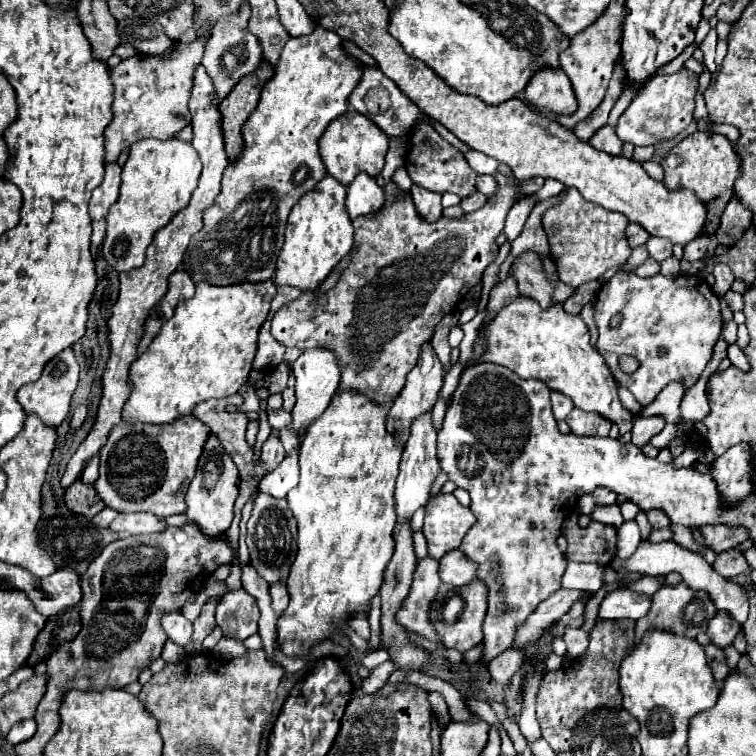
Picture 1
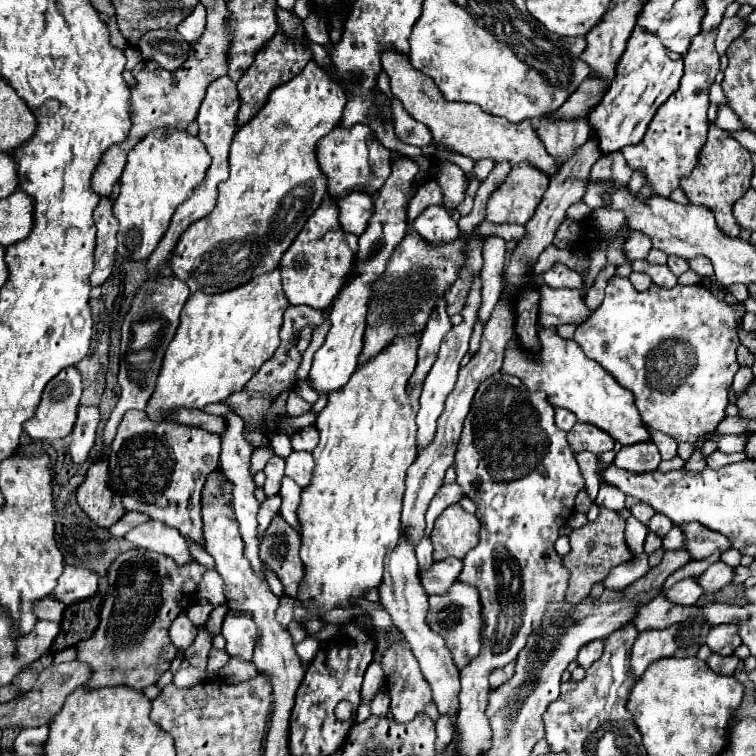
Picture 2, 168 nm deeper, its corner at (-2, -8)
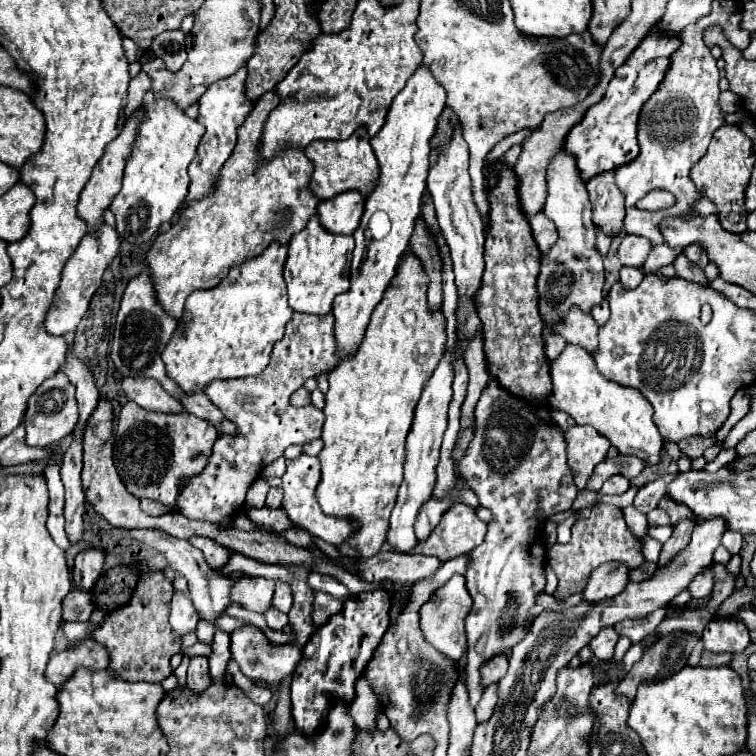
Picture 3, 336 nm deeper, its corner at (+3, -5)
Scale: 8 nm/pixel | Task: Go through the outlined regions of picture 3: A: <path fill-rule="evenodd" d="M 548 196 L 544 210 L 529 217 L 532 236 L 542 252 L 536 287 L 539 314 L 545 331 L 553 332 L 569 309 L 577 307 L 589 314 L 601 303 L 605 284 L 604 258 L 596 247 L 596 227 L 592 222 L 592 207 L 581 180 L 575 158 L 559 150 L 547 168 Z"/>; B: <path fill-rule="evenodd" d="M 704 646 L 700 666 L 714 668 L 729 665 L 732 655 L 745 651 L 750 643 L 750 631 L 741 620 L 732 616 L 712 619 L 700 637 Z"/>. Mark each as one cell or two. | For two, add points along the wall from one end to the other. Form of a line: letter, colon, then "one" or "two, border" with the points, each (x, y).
A: two, border (542, 211), (554, 224), (557, 231), (556, 242), (542, 254)
B: two, border (704, 650), (709, 649), (711, 651), (732, 654)

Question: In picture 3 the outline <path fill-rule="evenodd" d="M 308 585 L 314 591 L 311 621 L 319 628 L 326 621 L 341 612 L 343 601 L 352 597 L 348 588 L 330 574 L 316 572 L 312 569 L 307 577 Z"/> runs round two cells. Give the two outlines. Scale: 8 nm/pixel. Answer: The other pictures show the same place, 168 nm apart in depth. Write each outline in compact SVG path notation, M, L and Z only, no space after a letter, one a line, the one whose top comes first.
M312 569L308 573L307 581L313 591L331 594L331 596L340 600L340 602L352 597L351 592L348 592L348 588L330 574L316 572L315 569Z
M314 591L314 600L311 621L313 621L313 626L319 628L326 624L326 621L334 616L335 614L341 612L343 607L343 602L337 600L331 594L326 592Z

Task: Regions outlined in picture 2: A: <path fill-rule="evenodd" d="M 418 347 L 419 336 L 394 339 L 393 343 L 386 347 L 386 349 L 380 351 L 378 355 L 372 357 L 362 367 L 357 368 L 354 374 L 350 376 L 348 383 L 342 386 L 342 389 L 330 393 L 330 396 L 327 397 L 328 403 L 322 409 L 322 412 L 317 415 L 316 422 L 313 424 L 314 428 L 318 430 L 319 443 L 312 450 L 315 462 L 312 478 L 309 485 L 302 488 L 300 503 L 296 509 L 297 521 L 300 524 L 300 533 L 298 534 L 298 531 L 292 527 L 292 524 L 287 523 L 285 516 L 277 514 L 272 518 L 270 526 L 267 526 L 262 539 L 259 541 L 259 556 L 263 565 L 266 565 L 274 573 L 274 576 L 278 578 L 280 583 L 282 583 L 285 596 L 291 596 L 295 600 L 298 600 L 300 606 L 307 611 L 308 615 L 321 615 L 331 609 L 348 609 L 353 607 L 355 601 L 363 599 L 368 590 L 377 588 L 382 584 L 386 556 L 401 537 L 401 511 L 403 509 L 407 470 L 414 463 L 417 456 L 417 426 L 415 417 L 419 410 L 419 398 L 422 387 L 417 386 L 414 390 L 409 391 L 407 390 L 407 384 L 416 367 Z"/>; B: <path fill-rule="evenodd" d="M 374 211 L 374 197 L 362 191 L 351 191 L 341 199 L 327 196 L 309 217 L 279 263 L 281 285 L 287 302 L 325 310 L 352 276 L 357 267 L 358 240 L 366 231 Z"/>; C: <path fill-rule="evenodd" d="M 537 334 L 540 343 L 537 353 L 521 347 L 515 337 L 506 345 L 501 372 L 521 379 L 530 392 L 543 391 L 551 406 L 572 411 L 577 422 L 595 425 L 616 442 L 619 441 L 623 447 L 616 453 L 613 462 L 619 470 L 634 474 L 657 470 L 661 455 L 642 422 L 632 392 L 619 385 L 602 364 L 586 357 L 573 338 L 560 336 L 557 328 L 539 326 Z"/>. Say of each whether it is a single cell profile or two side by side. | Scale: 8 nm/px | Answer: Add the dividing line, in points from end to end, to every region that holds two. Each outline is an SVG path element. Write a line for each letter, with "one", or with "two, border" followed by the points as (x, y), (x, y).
A: two, border (299, 534), (298, 555), (303, 566), (303, 574), (294, 597)
B: two, border (336, 200), (339, 223), (358, 238)
C: two, border (650, 440), (641, 440), (623, 446)

